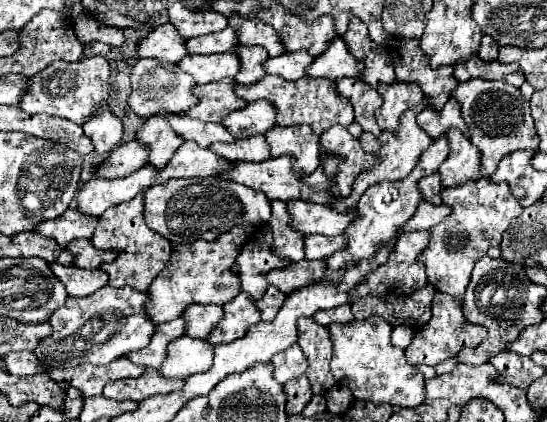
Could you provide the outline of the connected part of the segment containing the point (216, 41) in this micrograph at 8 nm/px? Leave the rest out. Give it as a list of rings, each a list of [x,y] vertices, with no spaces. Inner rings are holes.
[[[226,27],[224,31],[218,31],[218,33],[208,33],[208,35],[186,39],[186,49],[198,55],[226,53],[232,49],[232,45],[236,45],[236,33],[232,31],[232,27]]]

